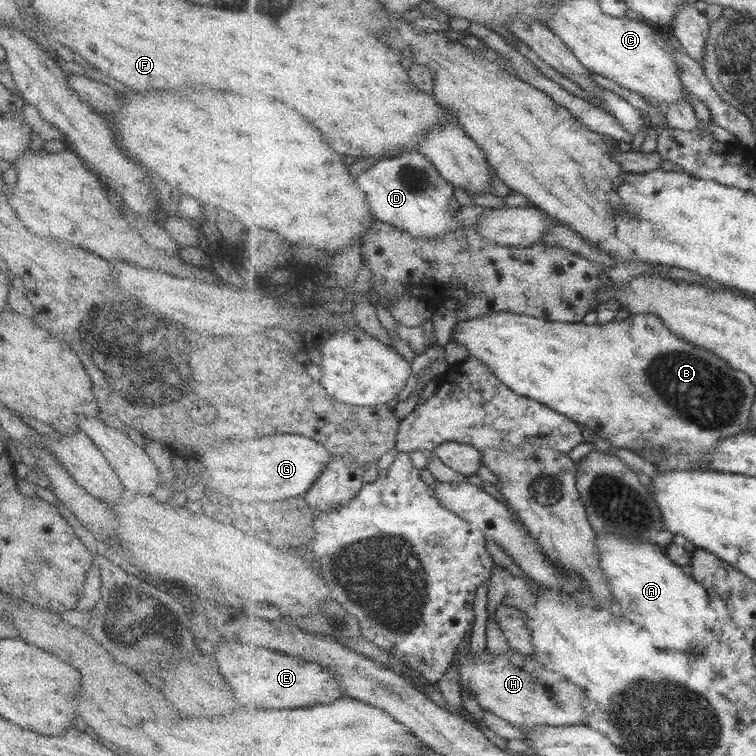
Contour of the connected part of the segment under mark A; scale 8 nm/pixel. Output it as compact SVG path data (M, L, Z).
M597 532L595 543L601 555L601 567L610 578L613 597L622 607L625 618L630 618L635 624L655 635L654 645L657 648L685 652L690 655L691 651L699 648L701 649L699 660L705 658L707 652L711 652L711 647L697 647L707 646L713 634L713 624L715 624L715 610L711 608L711 600L705 586L695 581L692 576L687 576L682 566L672 561L671 557L667 556L667 552L653 542L633 540L633 538L623 540L619 536L607 536Z

